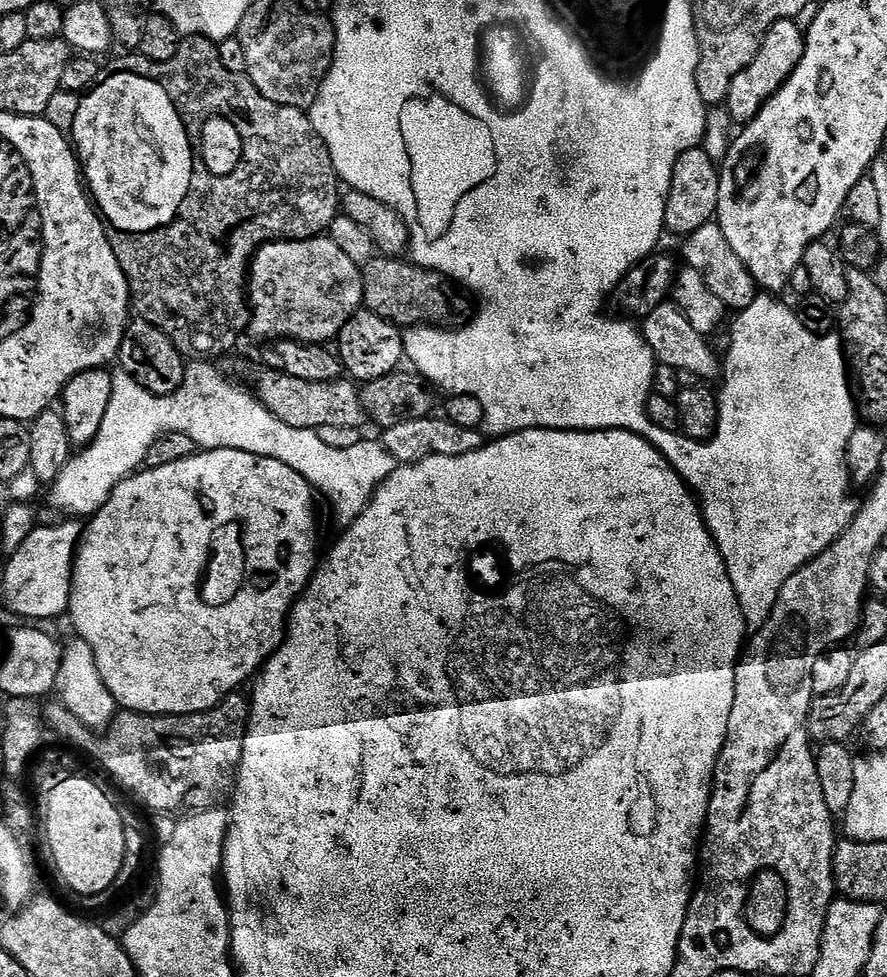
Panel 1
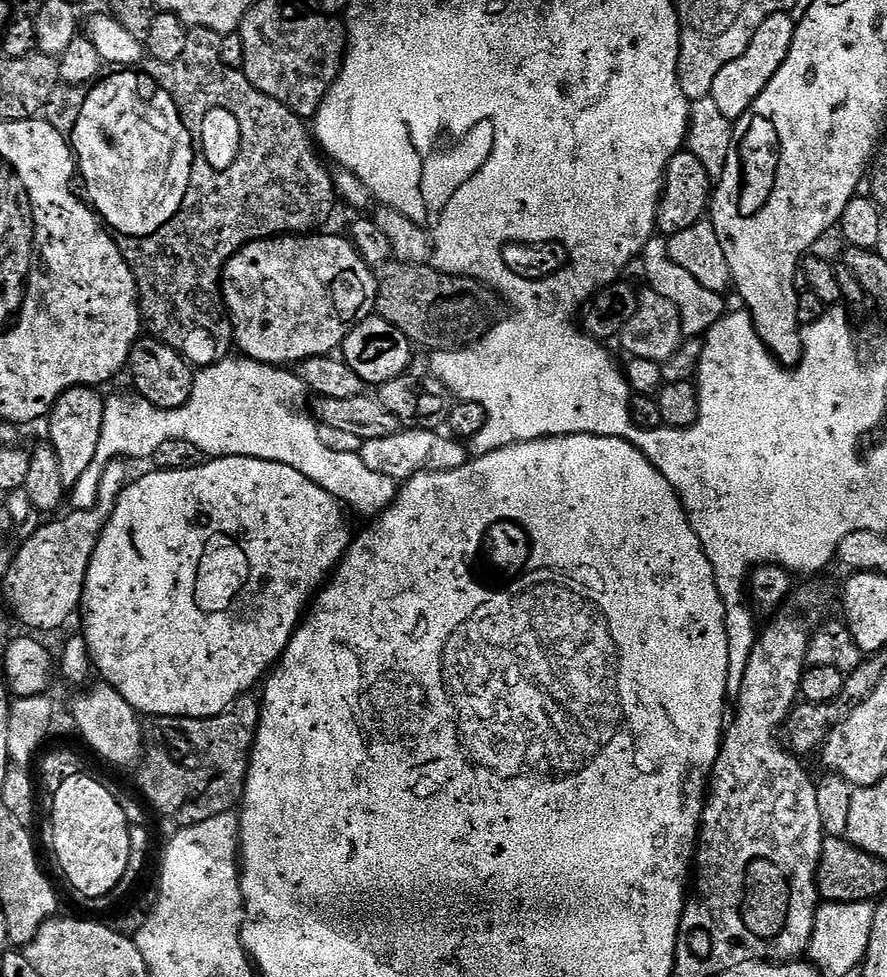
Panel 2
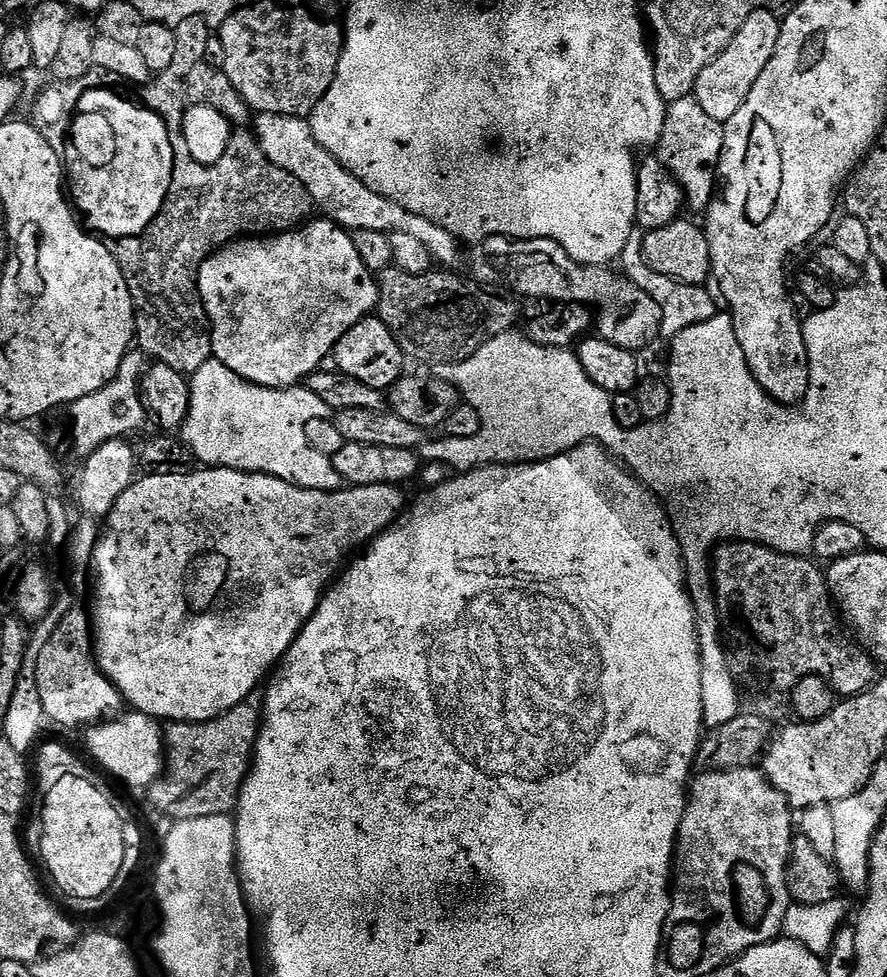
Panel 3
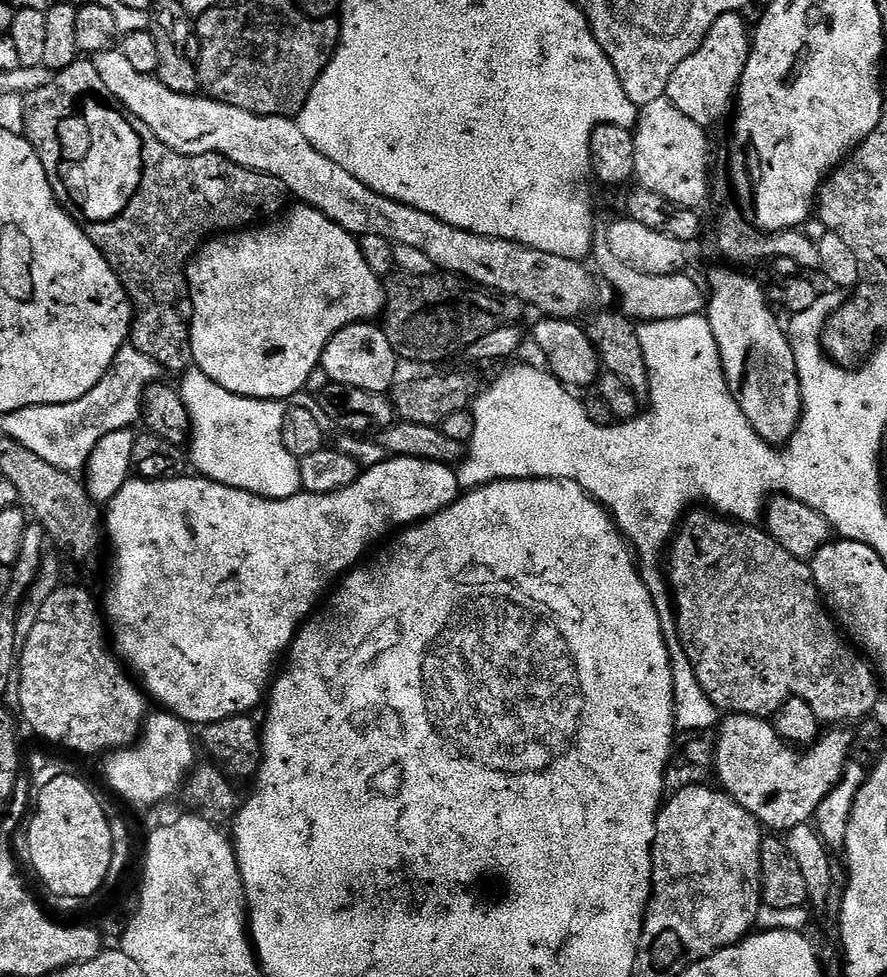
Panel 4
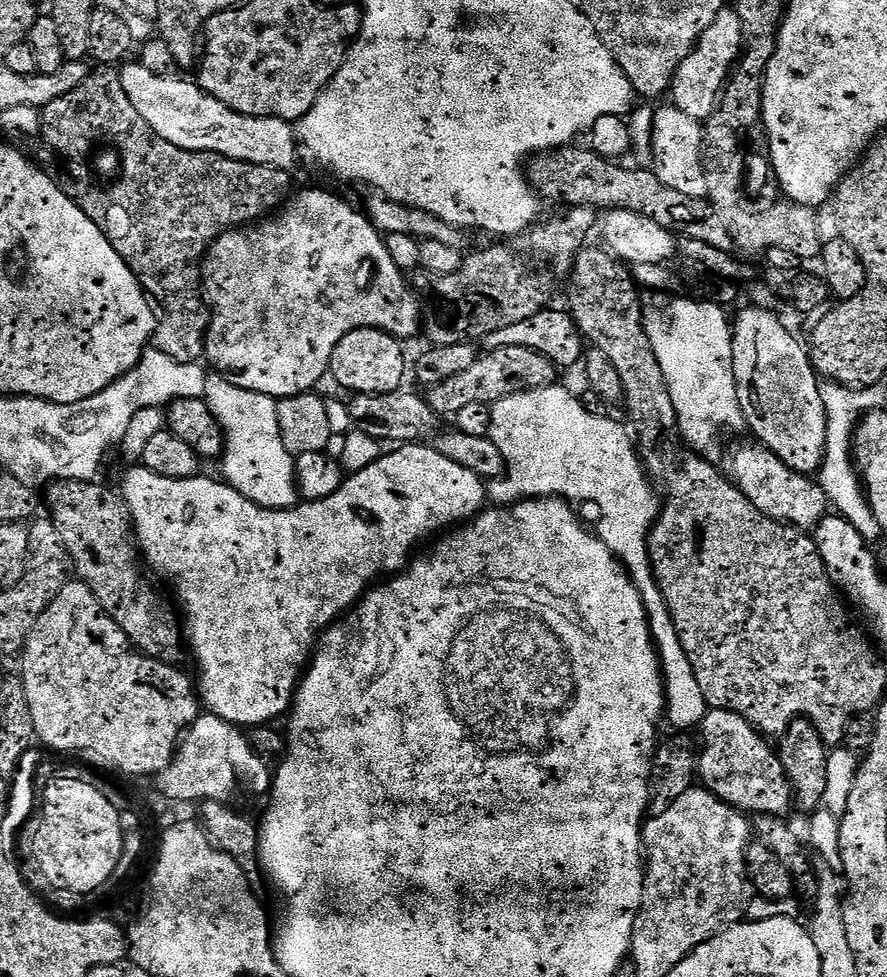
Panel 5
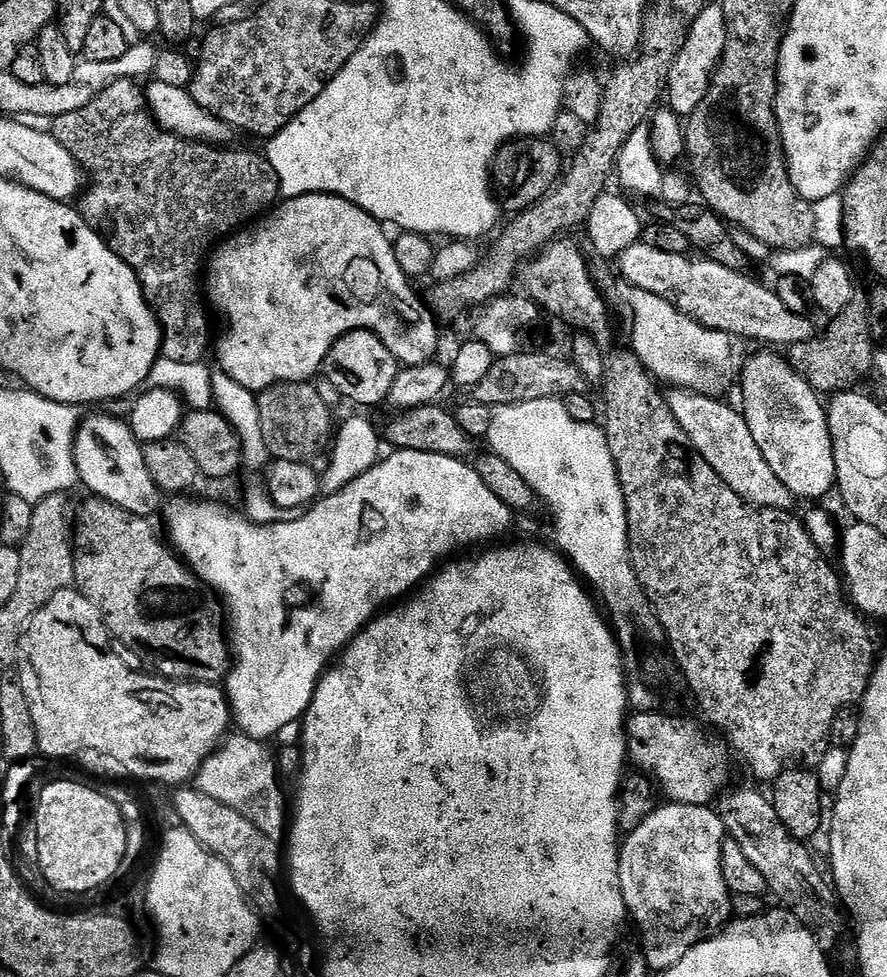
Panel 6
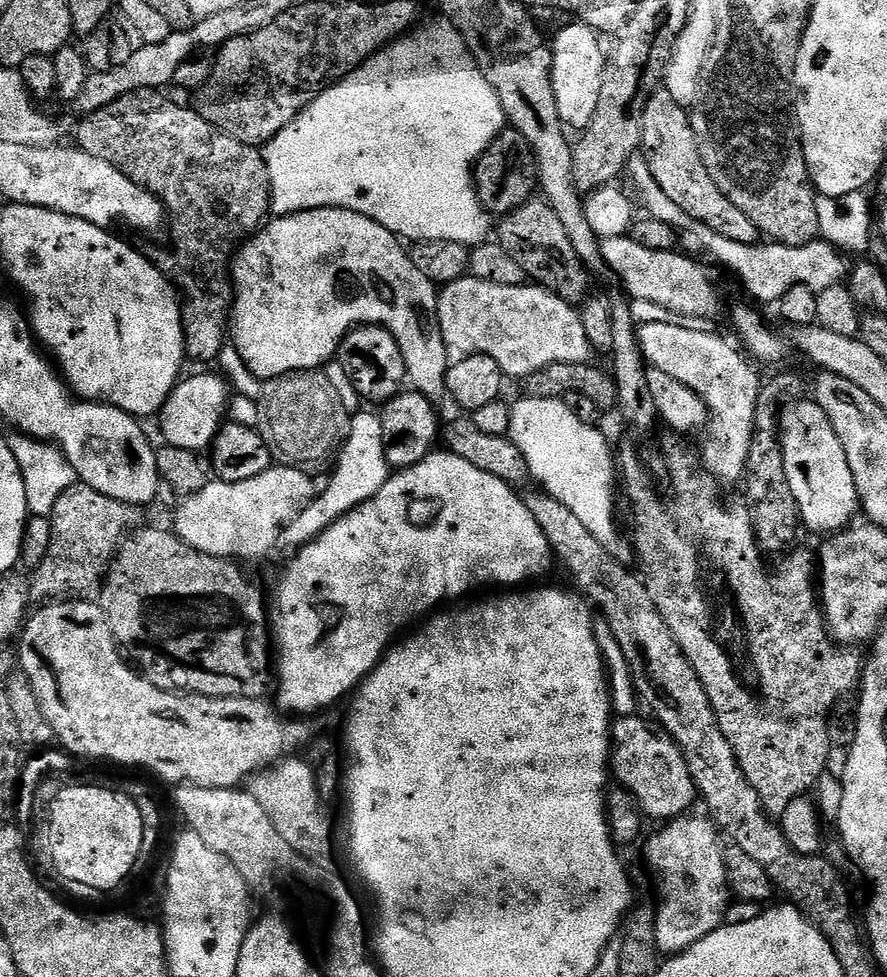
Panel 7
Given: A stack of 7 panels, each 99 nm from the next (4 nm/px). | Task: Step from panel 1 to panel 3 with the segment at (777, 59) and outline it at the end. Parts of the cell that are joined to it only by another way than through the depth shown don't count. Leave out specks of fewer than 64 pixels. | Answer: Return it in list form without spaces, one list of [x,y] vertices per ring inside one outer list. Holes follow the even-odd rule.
[[[760,8],[750,14],[750,18],[742,22],[738,34],[734,34],[730,46],[726,46],[726,50],[718,54],[714,63],[706,66],[702,74],[698,74],[694,97],[701,104],[702,110],[722,125],[734,118],[734,114],[738,114],[742,102],[746,102],[754,82],[758,82],[762,70],[766,70],[766,62],[770,62],[778,46],[782,20],[774,13],[767,8]]]

